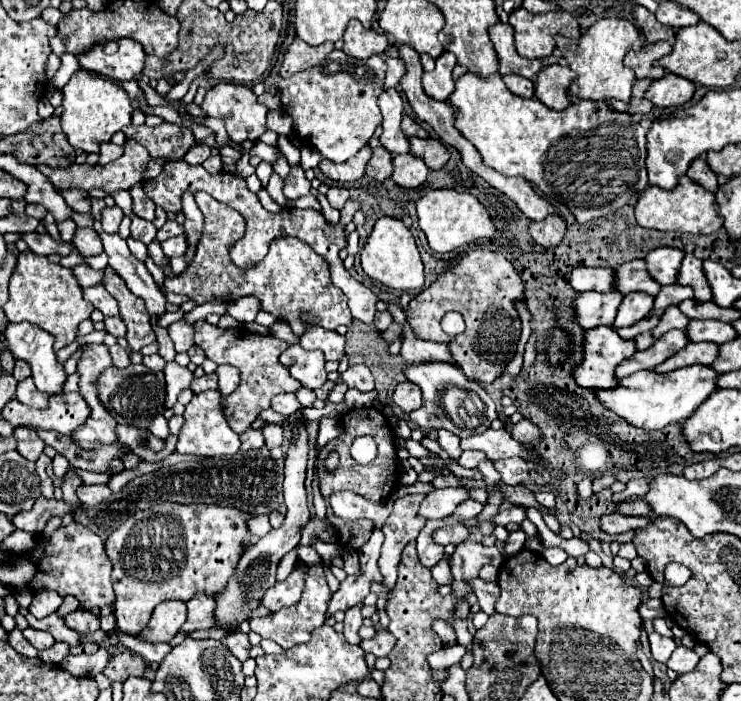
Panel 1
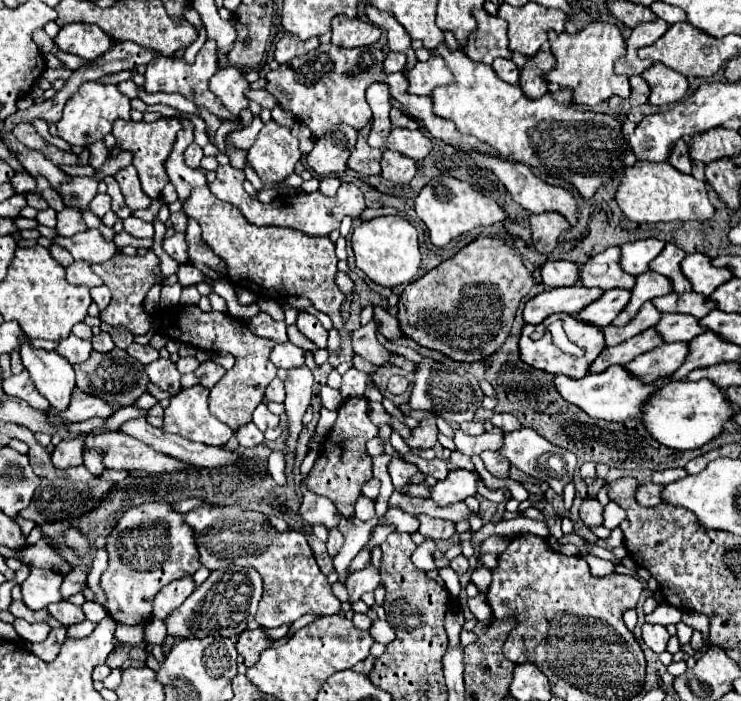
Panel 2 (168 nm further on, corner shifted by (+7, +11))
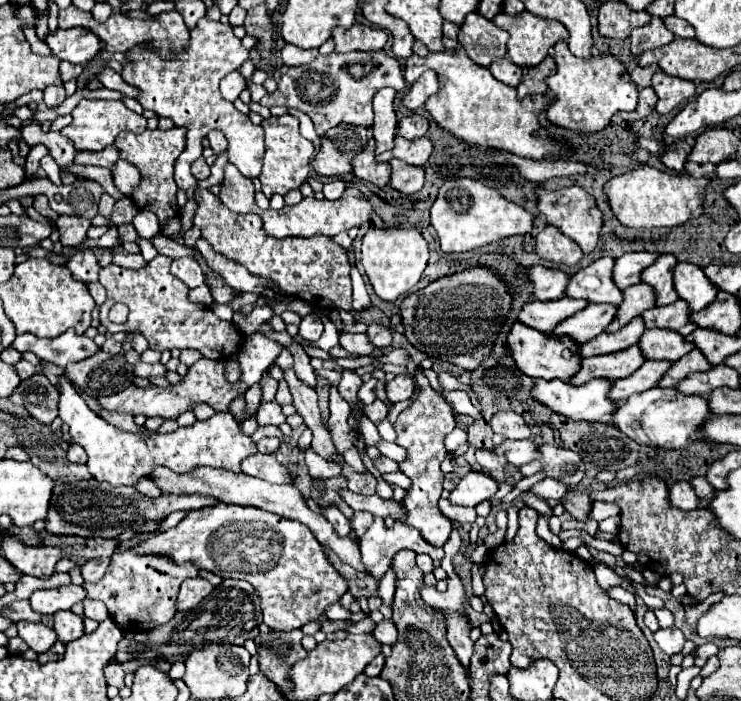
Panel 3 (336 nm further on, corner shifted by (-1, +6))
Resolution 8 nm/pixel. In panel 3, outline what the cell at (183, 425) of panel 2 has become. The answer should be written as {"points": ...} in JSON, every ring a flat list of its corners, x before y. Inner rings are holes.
{"points":[[58,377,58,417,70,427,70,437,74,443,80,443,88,453,88,471,98,481,108,481,110,485,136,485,136,481,144,475,150,475,154,465,166,465,176,473,188,473,196,465,222,467,228,471,240,471,240,461,248,455,256,453,256,445,250,437,242,435,238,429,238,421,230,413,214,413,210,419,196,419,190,427,178,427,166,435,134,435,118,431,108,425,98,413,94,413,76,385,66,377]]}

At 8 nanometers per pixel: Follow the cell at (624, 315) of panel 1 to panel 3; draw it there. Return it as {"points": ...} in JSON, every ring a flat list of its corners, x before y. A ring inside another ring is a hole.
{"points":[[590,303,580,313,568,317,552,331,552,335,570,335,574,341,588,343,592,337,598,337,616,317,616,305,612,303]]}

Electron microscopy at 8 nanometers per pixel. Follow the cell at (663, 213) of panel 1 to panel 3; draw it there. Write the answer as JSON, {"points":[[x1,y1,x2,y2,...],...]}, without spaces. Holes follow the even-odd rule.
{"points":[[640,165,624,175,610,179,604,187,610,207,618,221,634,229,652,227,676,227,704,213,704,189,708,181,696,179,688,173,664,173,648,165]]}

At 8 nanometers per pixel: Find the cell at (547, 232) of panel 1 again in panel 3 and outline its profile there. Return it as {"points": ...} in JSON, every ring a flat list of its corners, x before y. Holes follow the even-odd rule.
{"points":[[546,225,536,235,536,253,546,261,564,265,576,265,584,255,580,245,576,245,570,237,566,237,560,229,552,225]]}

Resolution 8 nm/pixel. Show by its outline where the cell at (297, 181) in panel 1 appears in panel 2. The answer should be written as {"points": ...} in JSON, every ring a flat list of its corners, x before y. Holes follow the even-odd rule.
{"points":[[270,120,260,130,256,142,247,151,247,161,264,184,274,184,294,174,294,164,300,160,298,138,290,128]]}

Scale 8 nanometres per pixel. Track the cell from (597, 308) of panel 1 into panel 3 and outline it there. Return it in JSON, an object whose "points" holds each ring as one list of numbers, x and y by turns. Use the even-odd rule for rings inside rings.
{"points":[[562,297,556,301,532,301,522,307,518,319,524,325,550,333,556,329,556,325,560,325,560,321,582,311,586,305,588,305,588,301,572,299,572,297]]}

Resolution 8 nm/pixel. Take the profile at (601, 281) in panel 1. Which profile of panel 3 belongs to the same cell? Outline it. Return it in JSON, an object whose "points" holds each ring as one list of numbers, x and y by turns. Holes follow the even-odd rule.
{"points":[[534,265,528,271,530,279,534,281,534,295,540,301,560,299,566,295,566,287,570,281,570,275,560,269,548,269,542,265]]}

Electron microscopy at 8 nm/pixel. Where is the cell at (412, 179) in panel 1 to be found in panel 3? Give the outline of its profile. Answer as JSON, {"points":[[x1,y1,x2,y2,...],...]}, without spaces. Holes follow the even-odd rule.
{"points":[[392,159,390,165,392,165,390,185,396,191,400,191,404,195,412,195,412,193,418,193,422,189,422,185,424,185,424,169,422,167,406,165,400,159]]}

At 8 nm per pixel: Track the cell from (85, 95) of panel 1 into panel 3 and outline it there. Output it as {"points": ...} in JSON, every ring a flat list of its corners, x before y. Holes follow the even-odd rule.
{"points":[[82,99,72,111,72,123,60,133,66,135,78,151,102,151,106,145,112,145,120,131,142,133,146,129,144,115,130,111,122,101,102,101,102,99]]}

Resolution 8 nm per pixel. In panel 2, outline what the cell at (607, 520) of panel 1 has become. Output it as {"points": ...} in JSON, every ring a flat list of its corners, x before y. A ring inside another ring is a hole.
{"points":[[588,498,580,504,580,518,586,526,600,526,602,524,602,510,604,510,604,506,596,498]]}

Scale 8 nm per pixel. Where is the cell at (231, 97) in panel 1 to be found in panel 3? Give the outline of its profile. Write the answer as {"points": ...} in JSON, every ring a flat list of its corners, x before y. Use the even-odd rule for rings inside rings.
{"points":[[232,71,230,75,226,75,222,81,220,81,220,93,226,101,236,101,240,97,240,93,246,89,246,81,244,77,240,75,240,71]]}

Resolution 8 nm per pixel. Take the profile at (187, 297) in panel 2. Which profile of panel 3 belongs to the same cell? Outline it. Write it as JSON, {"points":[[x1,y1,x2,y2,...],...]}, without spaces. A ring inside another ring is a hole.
{"points":[[178,257,172,261,170,273,176,275,180,281,184,281,190,289,200,287,204,283,204,275,202,269,198,265,198,261,194,257]]}

